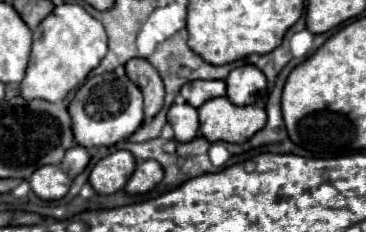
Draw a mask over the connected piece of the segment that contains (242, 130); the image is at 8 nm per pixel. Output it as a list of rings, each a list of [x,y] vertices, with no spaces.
[[[228,97],[206,101],[200,109],[200,133],[210,141],[246,143],[266,125],[267,114],[262,105],[238,107]]]

